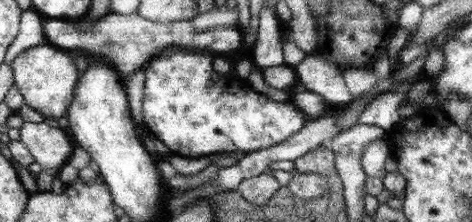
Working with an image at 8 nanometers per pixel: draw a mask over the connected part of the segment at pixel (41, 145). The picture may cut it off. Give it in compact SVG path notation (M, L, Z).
M25 121L19 130L20 141L43 169L62 168L76 146L67 130L51 127L45 122Z

